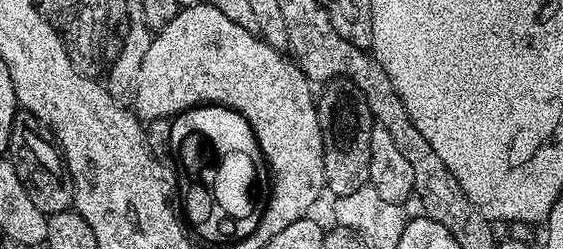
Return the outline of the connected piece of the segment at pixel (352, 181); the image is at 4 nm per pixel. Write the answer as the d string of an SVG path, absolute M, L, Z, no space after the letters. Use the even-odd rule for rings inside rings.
M345 79L329 80L322 85L323 93L317 96L319 109L319 125L321 126L321 138L323 139L323 165L325 166L325 178L323 179L326 191L332 192L332 197L353 194L369 184L369 138L373 127L373 117L369 110L369 102L365 102L365 94L357 90L353 82Z

